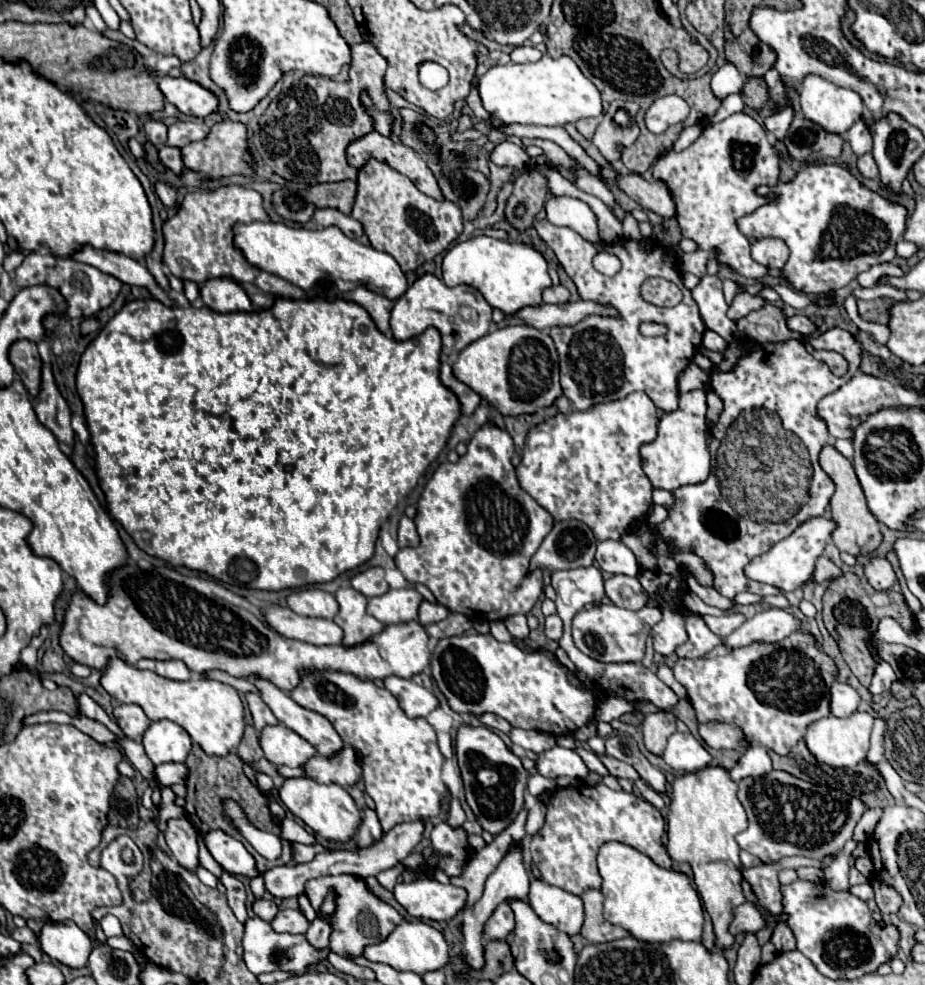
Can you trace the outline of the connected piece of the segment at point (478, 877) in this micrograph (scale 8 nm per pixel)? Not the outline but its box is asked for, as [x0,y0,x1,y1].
[450,808,526,908]

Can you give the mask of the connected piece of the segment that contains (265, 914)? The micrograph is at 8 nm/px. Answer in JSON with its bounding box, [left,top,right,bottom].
[252,898,278,922]

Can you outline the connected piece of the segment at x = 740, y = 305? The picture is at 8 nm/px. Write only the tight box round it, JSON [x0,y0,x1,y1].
[728,292,766,322]

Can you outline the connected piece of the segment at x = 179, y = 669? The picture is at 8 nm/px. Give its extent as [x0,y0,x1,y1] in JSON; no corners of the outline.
[136,660,192,680]

